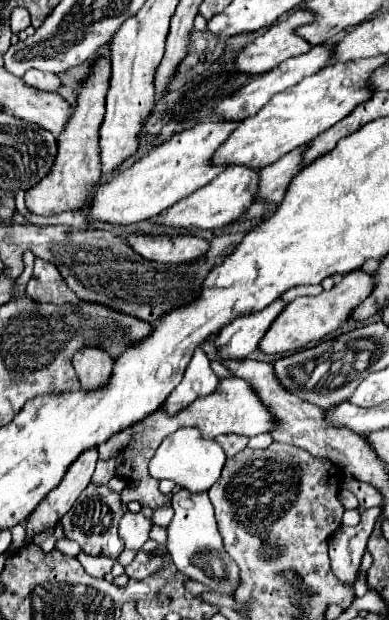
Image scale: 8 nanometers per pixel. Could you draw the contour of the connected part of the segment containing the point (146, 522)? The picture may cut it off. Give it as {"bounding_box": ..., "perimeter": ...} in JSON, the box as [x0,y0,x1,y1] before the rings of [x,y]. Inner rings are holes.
{"bounding_box":[119,512,153,550],"perimeter":[[[125,512],[125,516],[119,522],[119,536],[125,542],[125,548],[139,550],[147,540],[151,532],[153,522],[143,516],[143,512]]]}

